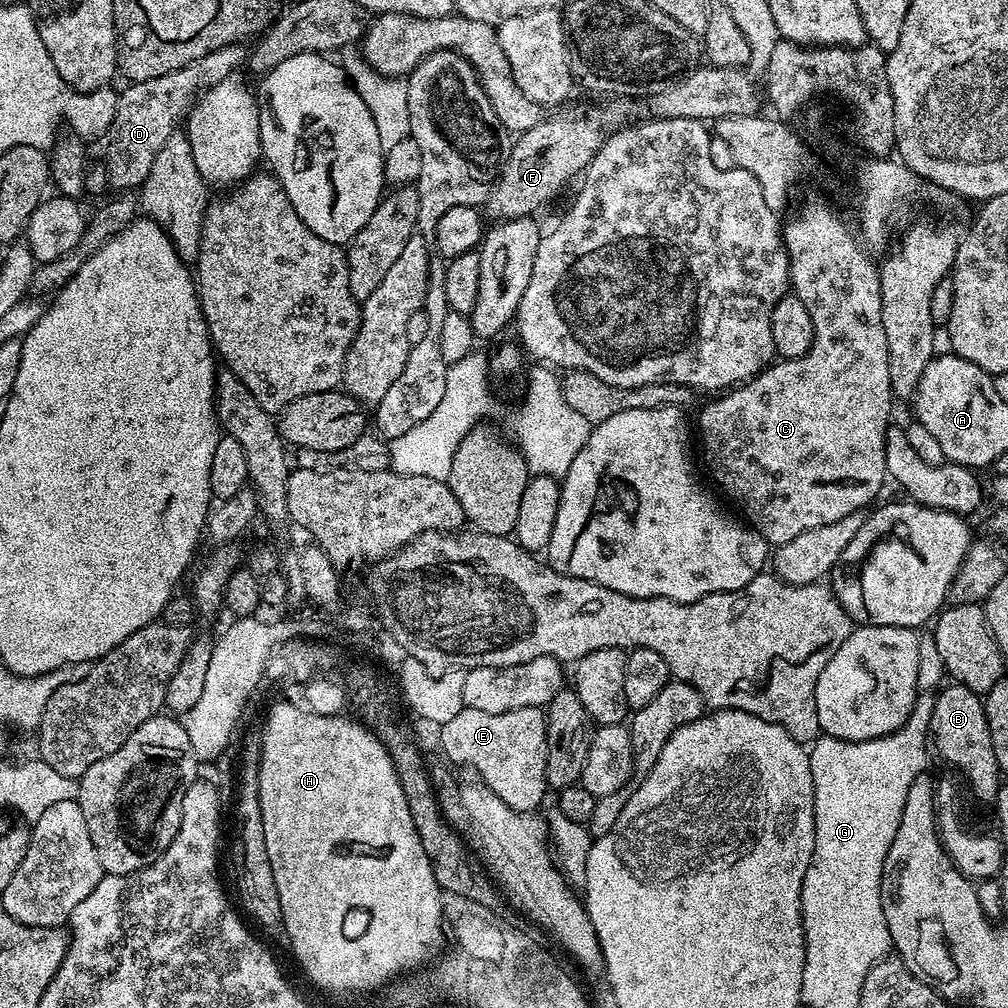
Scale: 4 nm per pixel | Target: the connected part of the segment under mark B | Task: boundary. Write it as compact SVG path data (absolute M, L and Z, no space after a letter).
M948 682L936 692L932 718L931 743L948 764L953 764L968 779L972 792L980 800L995 801L1002 783L998 758L994 758L994 742L990 742L990 726L986 722L984 701L977 693L959 682Z

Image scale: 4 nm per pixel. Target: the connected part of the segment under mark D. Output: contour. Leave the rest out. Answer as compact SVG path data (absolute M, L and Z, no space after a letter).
M243 43L222 46L222 50L214 50L206 54L206 58L198 58L170 74L129 83L128 89L118 95L118 110L106 137L109 142L106 156L109 185L113 189L120 188L116 190L139 189L150 174L150 166L154 166L158 150L162 150L172 133L181 127L198 97L210 86L222 82L222 78L233 75L239 69L236 67L239 64L241 67L249 55L249 49Z

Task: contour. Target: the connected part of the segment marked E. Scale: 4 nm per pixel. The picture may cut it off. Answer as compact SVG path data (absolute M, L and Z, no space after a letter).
M526 706L522 710L506 710L506 714L486 714L486 710L463 707L454 718L439 725L440 748L452 764L465 764L477 772L479 779L506 806L519 812L536 812L549 791L546 778L546 754L548 753L548 718L544 708Z

